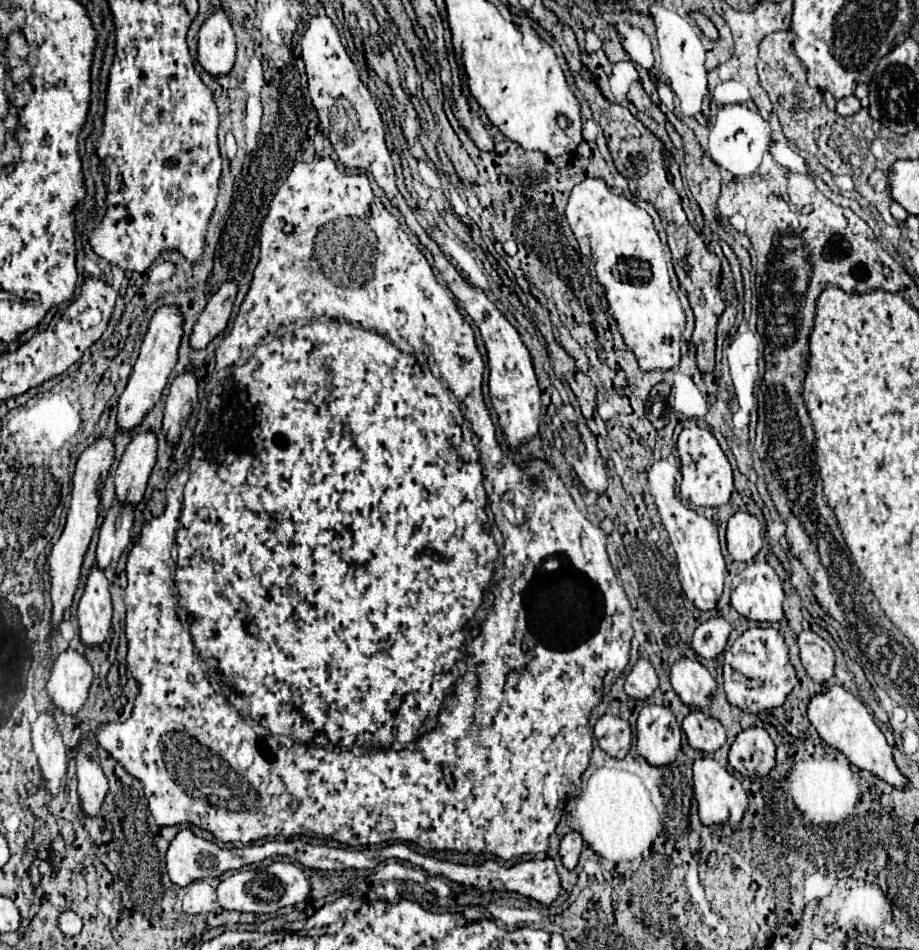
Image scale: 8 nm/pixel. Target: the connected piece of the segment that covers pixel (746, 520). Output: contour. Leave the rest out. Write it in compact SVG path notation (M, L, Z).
M737 512L727 524L727 550L733 560L753 560L763 546L761 522L749 512Z

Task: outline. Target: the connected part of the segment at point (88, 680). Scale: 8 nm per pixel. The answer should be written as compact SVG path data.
M75 648L63 650L51 670L47 692L63 714L75 714L87 700L87 690L93 684L91 662Z

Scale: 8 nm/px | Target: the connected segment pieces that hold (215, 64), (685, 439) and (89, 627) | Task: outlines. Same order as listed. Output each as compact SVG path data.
M215 8L199 28L197 60L213 76L229 74L235 62L235 34L223 8Z
M689 426L683 428L677 440L677 450L681 458L681 474L683 482L679 486L681 498L689 500L695 506L723 506L729 502L729 496L733 492L733 472L725 452L721 450L717 438L711 430Z
M93 564L93 568L87 574L87 584L85 592L79 600L79 636L83 644L87 646L97 646L101 644L111 626L111 596L109 596L109 582L103 574L103 570Z

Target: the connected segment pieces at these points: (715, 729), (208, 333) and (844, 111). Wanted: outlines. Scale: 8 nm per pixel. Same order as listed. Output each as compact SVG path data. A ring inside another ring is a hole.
M693 708L683 724L681 724L683 732L687 734L687 740L691 744L691 748L701 750L701 752L715 752L725 744L725 728L719 720L715 720L713 716L705 714L699 708Z
M227 280L223 282L223 286L209 298L203 314L199 316L193 334L191 334L191 346L193 348L205 348L219 332L225 330L229 316L231 316L231 308L237 296L239 284L235 280Z
M845 96L843 100L837 102L837 112L841 116L851 116L851 114L857 114L861 110L861 104L859 104L859 98L857 96Z

